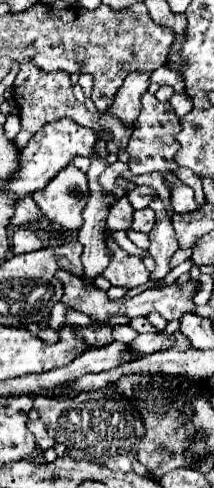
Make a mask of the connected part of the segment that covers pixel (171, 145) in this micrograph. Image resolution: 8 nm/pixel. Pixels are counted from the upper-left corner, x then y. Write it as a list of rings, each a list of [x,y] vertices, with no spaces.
[[[153,94],[143,96],[143,108],[139,118],[135,120],[135,130],[131,134],[127,152],[129,152],[129,170],[133,174],[147,174],[153,170],[161,170],[161,166],[177,166],[173,162],[173,154],[179,150],[179,142],[175,136],[181,130],[181,118],[175,114],[171,104],[161,104]]]

